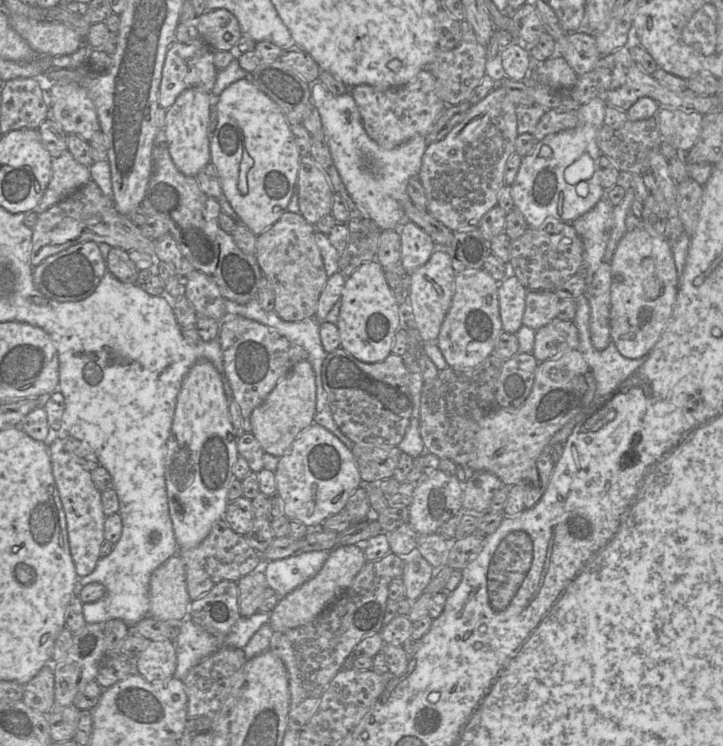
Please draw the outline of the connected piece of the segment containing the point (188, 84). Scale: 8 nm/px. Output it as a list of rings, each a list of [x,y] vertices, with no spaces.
[[[198,38],[192,43],[174,41],[168,48],[159,88],[159,105],[170,108],[177,97],[186,89],[198,87],[207,93],[212,93],[218,70],[214,64],[214,52],[204,40]]]

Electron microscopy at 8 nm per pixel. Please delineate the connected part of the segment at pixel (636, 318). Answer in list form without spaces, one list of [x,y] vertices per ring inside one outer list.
[[[636,228],[631,231],[627,231],[619,241],[616,250],[614,252],[611,265],[612,284],[611,284],[611,299],[610,299],[610,334],[611,340],[614,342],[619,353],[628,359],[638,359],[647,357],[652,349],[661,339],[665,332],[674,311],[676,300],[678,297],[680,281],[672,253],[670,242],[665,237],[654,236],[650,234],[645,228]]]

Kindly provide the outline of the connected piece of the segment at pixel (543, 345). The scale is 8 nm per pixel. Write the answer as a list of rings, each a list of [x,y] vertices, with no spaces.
[[[554,318],[536,330],[532,354],[540,363],[570,350],[578,350],[579,332],[573,321]]]

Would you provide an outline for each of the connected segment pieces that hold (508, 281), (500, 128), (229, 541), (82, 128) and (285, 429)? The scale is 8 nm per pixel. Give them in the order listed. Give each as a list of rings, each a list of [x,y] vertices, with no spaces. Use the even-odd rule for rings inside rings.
[[[516,276],[505,277],[498,284],[499,314],[503,331],[516,334],[523,325],[527,291]]]
[[[496,86],[487,96],[471,105],[467,115],[442,140],[429,142],[422,159],[419,178],[427,197],[427,210],[453,232],[478,229],[484,214],[498,204],[498,195],[505,186],[506,162],[515,153],[517,133],[516,105],[506,90]]]
[[[224,518],[213,525],[208,536],[197,547],[179,549],[177,554],[185,563],[187,591],[192,601],[208,593],[216,584],[224,580],[238,582],[242,577],[262,568],[264,565],[262,556],[248,544],[246,537],[235,533]]]
[[[71,82],[46,86],[46,98],[49,105],[49,115],[67,134],[75,134],[89,142],[96,132],[101,130],[95,104],[89,96],[86,87]]]
[[[308,360],[296,363],[277,383],[267,398],[251,414],[251,433],[260,443],[264,452],[282,457],[295,439],[314,423],[316,412],[316,380]]]

